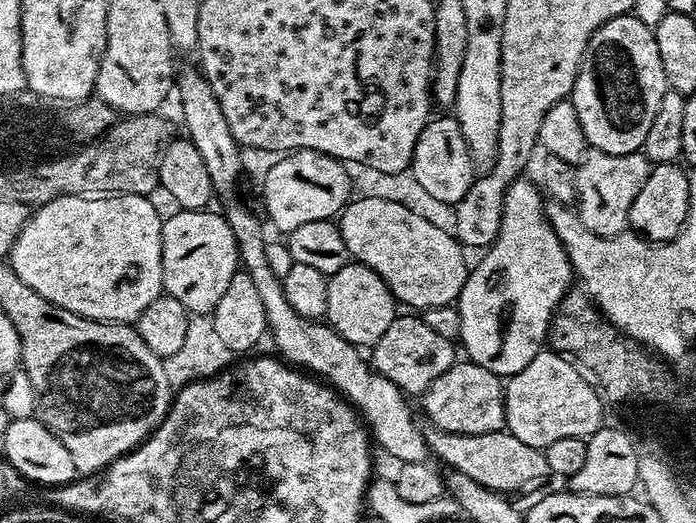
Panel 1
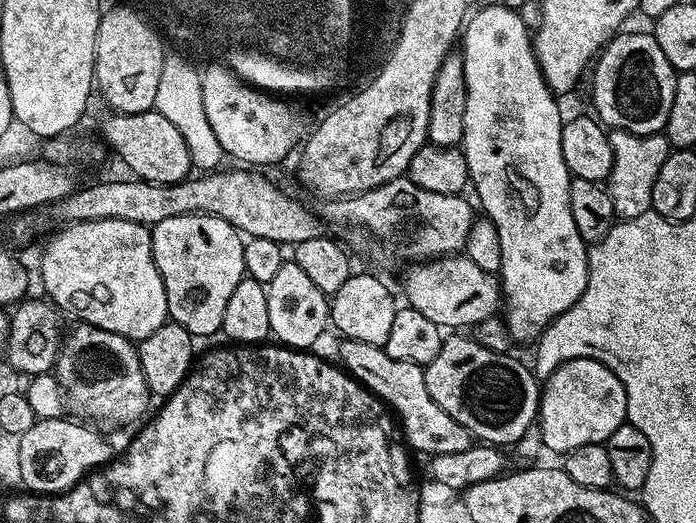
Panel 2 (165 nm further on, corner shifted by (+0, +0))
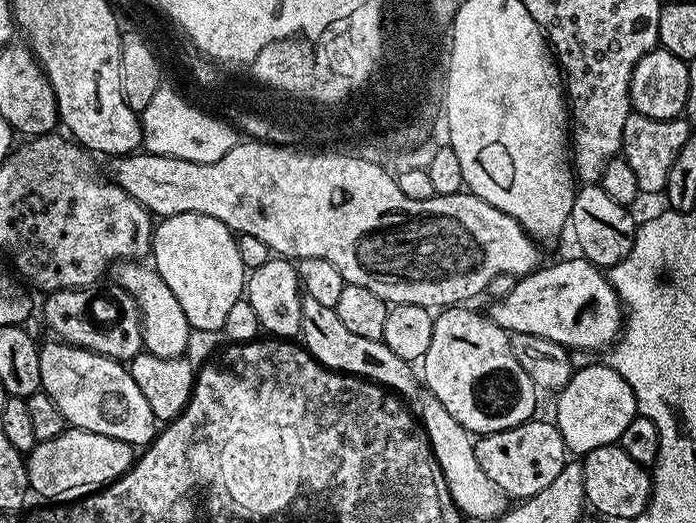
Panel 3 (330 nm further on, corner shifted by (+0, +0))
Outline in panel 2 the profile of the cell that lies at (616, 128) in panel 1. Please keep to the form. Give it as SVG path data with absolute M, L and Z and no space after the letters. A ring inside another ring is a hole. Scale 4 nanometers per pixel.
M621 31L604 45L594 61L596 77L592 80L592 104L596 107L595 115L608 130L626 130L639 136L654 136L664 131L664 123L670 114L670 105L674 103L674 82L676 69L666 62L662 46L658 46L655 35L644 32Z

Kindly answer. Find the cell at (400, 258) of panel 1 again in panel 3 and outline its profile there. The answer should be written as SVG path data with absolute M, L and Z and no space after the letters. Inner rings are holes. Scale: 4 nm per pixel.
M580 254L574 255L573 260L560 260L549 268L537 267L535 272L517 279L514 290L506 294L506 298L492 300L490 315L492 320L511 334L538 334L538 338L550 338L550 342L558 342L566 349L579 350L591 354L601 348L607 349L616 343L622 331L622 305L620 296L614 286L608 281L607 275L600 268L584 259Z

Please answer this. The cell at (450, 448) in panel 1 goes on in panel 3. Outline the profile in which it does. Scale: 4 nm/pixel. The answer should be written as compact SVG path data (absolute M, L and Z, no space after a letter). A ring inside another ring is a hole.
M309 296L302 299L302 326L299 339L311 356L326 368L370 380L373 384L381 385L404 398L417 395L418 376L417 373L416 376L412 373L413 365L409 361L398 358L398 354L394 354L394 350L390 350L390 346L386 346L383 340L371 340L353 334L343 324L342 318L338 318L334 308L322 306L315 298Z

